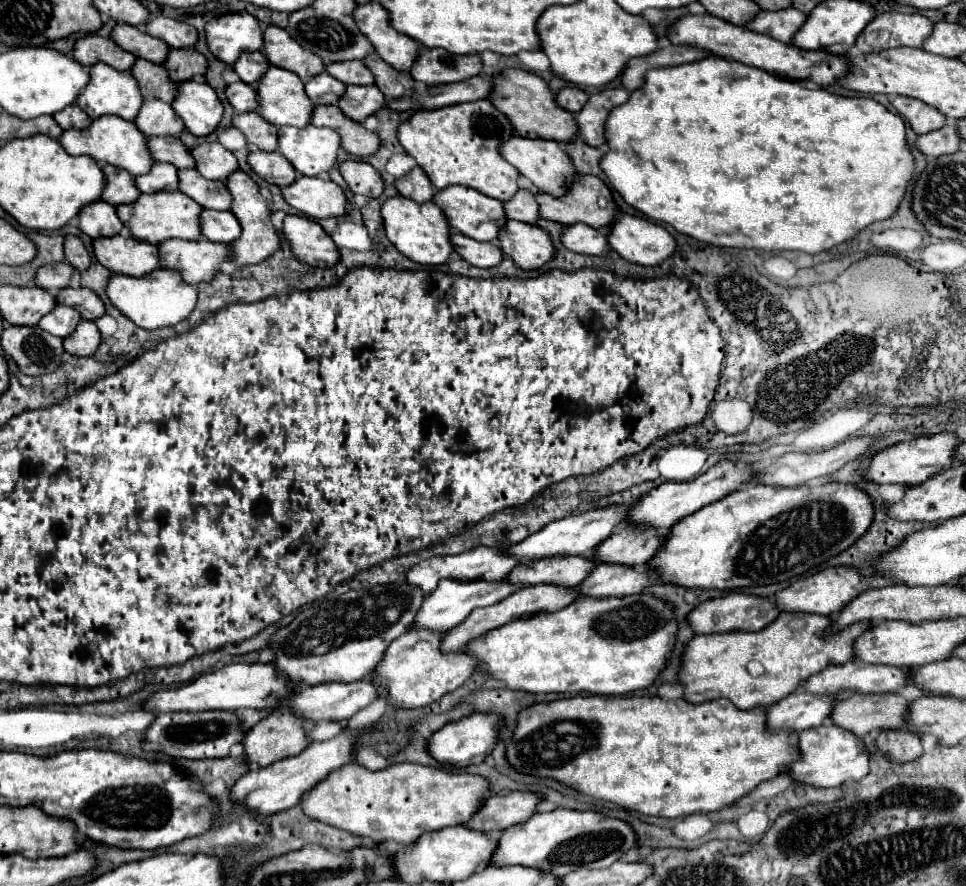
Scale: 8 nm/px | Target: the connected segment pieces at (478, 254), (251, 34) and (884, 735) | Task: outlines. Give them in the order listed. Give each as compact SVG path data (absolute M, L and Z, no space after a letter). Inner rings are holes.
M450 231L450 243L452 249L470 265L474 267L494 267L502 261L502 251L500 247L492 245L492 243L480 243L476 239L468 239L464 235L460 235L460 231Z
M226 13L206 23L206 45L210 53L232 65L244 51L262 49L262 29L250 13Z
M888 729L888 731L880 731L876 745L886 751L886 755L898 763L906 763L912 761L916 757L920 757L922 753L922 743L920 743L920 735L906 731L906 729Z

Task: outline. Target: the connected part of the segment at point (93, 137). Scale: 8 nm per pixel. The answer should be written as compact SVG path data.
M116 115L98 117L86 129L68 129L68 131L64 131L64 135L60 135L58 141L70 155L86 155L98 163L110 163L114 167L128 171L134 177L148 173L150 167L154 165L152 157L148 155L144 133L140 133L134 123L124 121Z

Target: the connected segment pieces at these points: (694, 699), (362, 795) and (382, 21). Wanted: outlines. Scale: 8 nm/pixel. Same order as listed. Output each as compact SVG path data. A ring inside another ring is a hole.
M780 613L778 619L762 631L696 635L686 649L684 665L680 669L680 681L686 685L684 699L690 703L704 703L724 697L738 709L754 709L758 705L770 707L794 693L808 677L824 671L824 667L852 661L852 643L856 641L856 635L860 635L860 629L844 629L840 633L824 635L828 627L832 627L828 615Z
M352 763L352 765L340 767L338 771L332 771L328 779L324 779L320 785L308 791L302 799L302 809L308 817L346 829L354 835L368 837L380 843L408 845L420 839L420 835L426 831L438 831L444 827L466 823L478 811L478 807L482 807L488 795L490 795L490 783L488 779L480 775L454 773L454 771L444 771L444 769L426 767L418 763L396 763L382 771L370 771L362 765Z
M378 1L358 5L352 15L356 19L356 25L360 27L360 33L368 37L374 51L388 65L398 71L410 71L418 55L418 43L390 27L388 13L384 13L384 7L380 7Z

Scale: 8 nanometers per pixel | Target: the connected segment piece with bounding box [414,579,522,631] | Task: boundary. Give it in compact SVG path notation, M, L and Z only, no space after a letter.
M442 579L438 589L432 591L424 599L424 603L422 603L422 607L416 615L414 627L432 629L432 631L450 631L452 627L460 625L460 621L464 621L474 609L494 605L494 603L506 599L508 595L512 595L518 589L522 589L522 585L514 585L508 579L504 579L504 581L484 581L484 579L478 579L478 581L452 581L452 579Z

